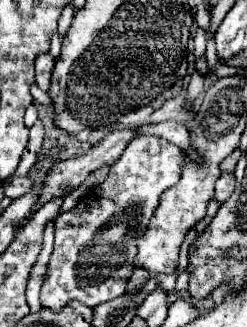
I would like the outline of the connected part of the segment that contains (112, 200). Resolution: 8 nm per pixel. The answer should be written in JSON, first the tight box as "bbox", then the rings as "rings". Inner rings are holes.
{"bbox":[41,136,183,310],"rings":[[[137,136],[135,140],[131,140],[121,158],[111,166],[105,182],[89,192],[87,198],[83,198],[73,210],[59,214],[55,224],[55,250],[51,254],[45,282],[41,288],[41,304],[49,310],[61,310],[63,306],[67,306],[67,302],[79,300],[93,308],[97,304],[123,296],[127,290],[127,278],[131,278],[133,260],[137,256],[137,238],[143,236],[143,230],[147,230],[147,222],[155,214],[163,190],[169,190],[179,182],[181,168],[183,150],[179,146],[157,136]],[[129,208],[137,208],[137,212],[129,216]],[[117,226],[119,230],[125,230],[125,234],[113,234],[111,228]]]}

